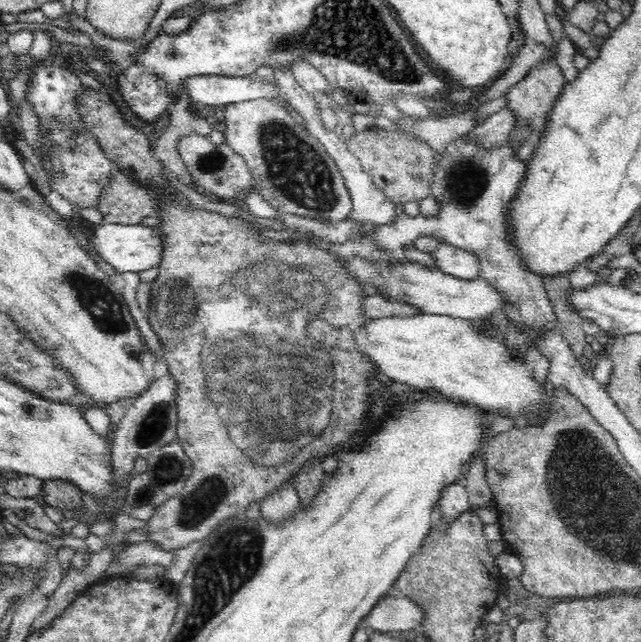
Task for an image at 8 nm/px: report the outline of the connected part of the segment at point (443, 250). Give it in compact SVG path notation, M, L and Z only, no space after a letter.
M442 243L432 254L437 268L464 280L480 277L478 257L450 244Z

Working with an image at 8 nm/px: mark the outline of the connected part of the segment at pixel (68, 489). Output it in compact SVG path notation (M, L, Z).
M60 479L44 481L44 503L71 514L82 506L82 491L70 481Z

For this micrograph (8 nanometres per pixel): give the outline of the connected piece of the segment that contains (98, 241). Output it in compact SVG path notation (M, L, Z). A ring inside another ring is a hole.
M100 224L96 226L93 234L94 239L90 241L92 248L112 265L118 272L142 272L148 268L156 268L160 266L160 260L164 251L164 237L160 227L148 227L140 224L124 225L124 224Z

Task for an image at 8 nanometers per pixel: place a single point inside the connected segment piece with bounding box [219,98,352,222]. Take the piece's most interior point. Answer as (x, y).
(291, 168)

